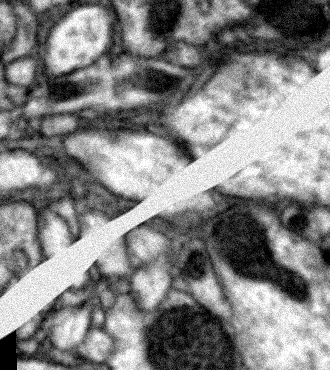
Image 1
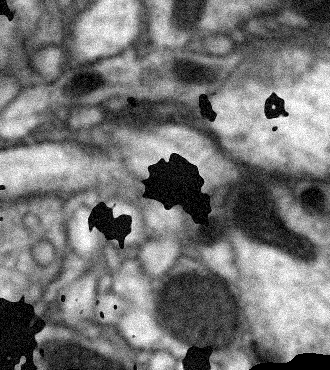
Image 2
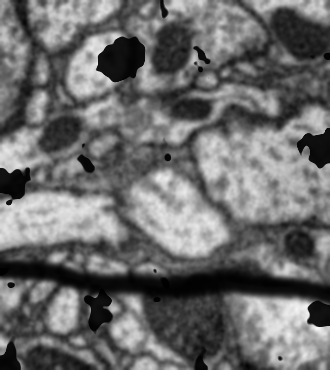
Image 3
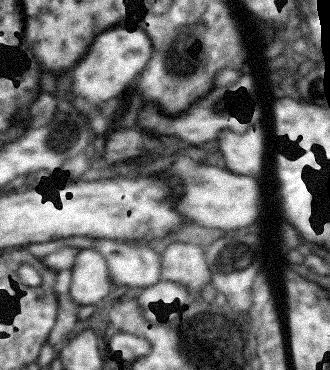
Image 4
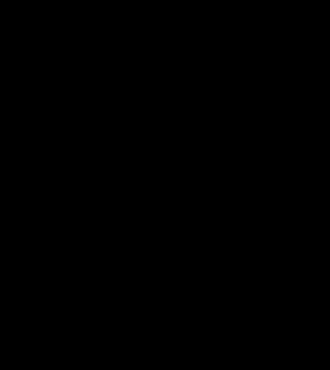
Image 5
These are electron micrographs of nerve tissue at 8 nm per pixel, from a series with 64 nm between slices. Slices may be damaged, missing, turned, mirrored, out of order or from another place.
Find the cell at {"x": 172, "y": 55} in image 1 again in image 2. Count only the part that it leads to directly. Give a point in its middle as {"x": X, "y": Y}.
{"x": 219, "y": 45}

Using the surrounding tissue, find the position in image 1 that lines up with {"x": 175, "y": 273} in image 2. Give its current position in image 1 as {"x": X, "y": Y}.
{"x": 167, "y": 309}

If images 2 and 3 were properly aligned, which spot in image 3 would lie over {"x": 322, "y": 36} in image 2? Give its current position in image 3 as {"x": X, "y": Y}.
{"x": 306, "y": 76}

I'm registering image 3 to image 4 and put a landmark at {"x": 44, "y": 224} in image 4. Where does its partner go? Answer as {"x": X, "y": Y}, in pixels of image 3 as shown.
{"x": 37, "y": 233}

